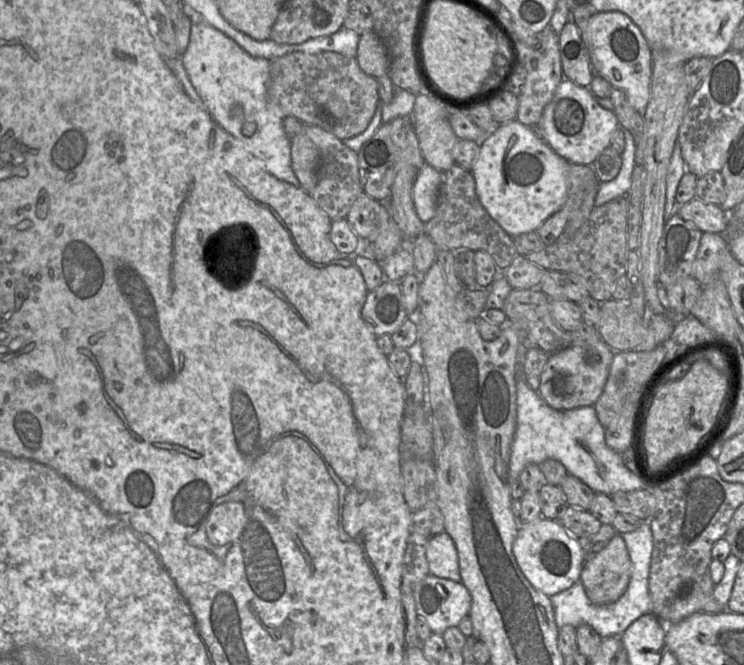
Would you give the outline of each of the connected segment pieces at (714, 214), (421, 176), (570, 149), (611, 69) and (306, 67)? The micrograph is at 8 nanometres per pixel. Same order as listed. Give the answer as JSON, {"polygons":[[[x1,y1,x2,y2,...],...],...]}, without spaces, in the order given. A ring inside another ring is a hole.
{"polygons":[[[697,198,678,207,678,215,693,223,703,233,726,234,728,214,719,205,703,202]],[[425,163,415,178,413,184,413,202,418,217,424,223,430,221,436,212,443,172]],[[563,79,537,124,542,139,570,163,592,165,595,158,609,147,614,132,622,128,615,112,601,107,596,98,589,87]],[[605,11,592,15,589,33,592,69,623,91,629,104,643,115,650,98,652,52,641,30,623,12]],[[333,51,318,54,291,52,271,60,267,96,279,118,295,117,308,125,327,128,340,140,364,132,380,101,376,78,364,73,356,58],[331,97,339,97,346,104,346,113,340,119,329,118,322,109]]]}

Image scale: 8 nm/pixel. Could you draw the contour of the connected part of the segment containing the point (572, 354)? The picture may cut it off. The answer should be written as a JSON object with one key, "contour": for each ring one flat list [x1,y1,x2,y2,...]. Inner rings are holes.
{"contour":[[600,337,573,343,562,351,550,354,539,377,537,393,548,406,559,411,593,406,604,390,613,356,614,351]]}

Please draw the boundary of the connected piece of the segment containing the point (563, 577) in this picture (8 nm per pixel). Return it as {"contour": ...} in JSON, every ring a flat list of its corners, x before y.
{"contour":[[542,516,536,521,525,521,519,527,512,545,514,558,529,583,548,597,560,593,577,581,585,562,579,542,560,522]]}

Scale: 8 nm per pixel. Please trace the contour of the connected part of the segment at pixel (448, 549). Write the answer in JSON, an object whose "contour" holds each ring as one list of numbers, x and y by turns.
{"contour":[[442,532,428,540,426,559,429,574,461,583,457,550,449,534]]}

